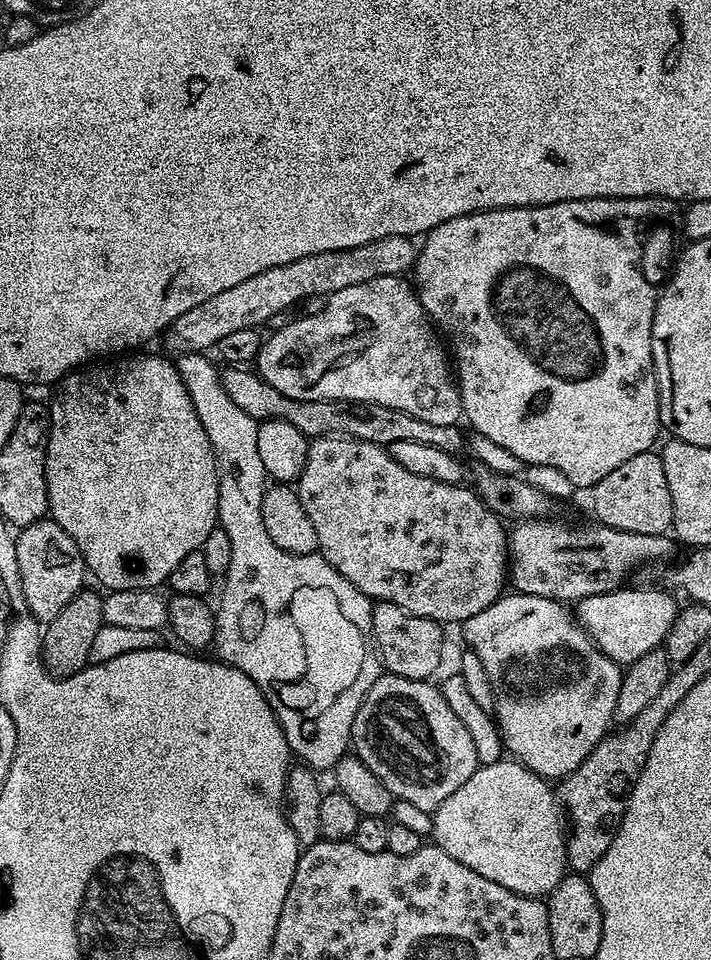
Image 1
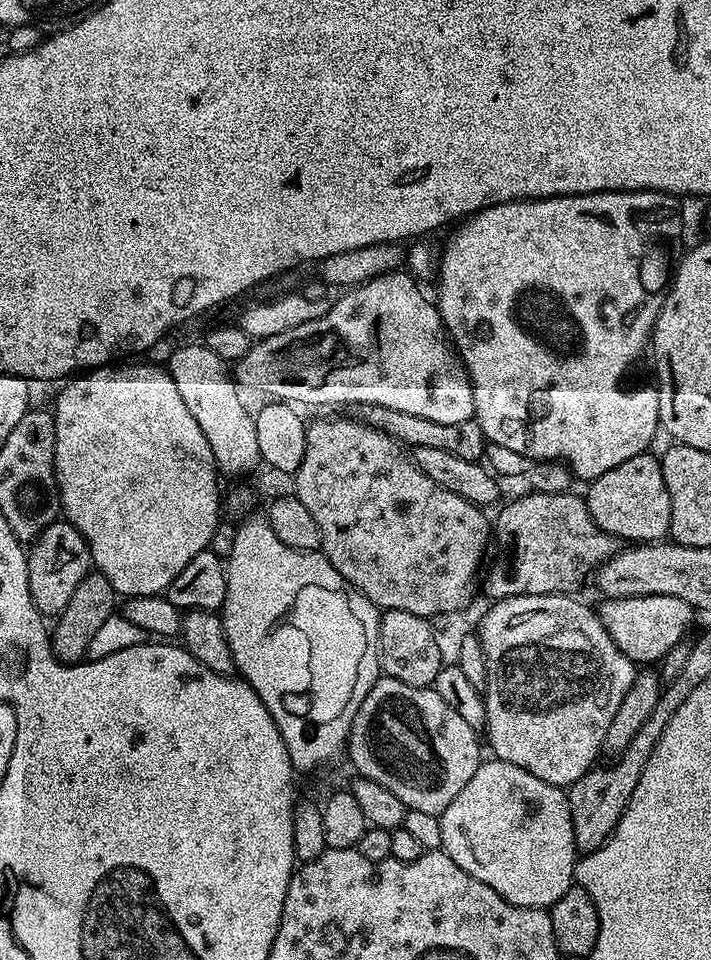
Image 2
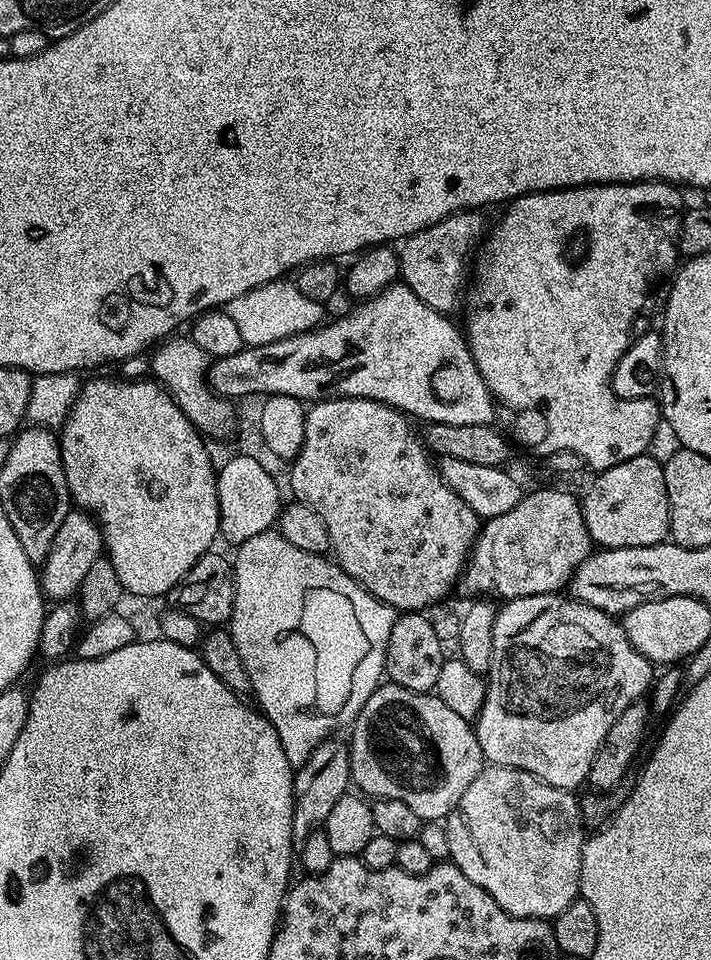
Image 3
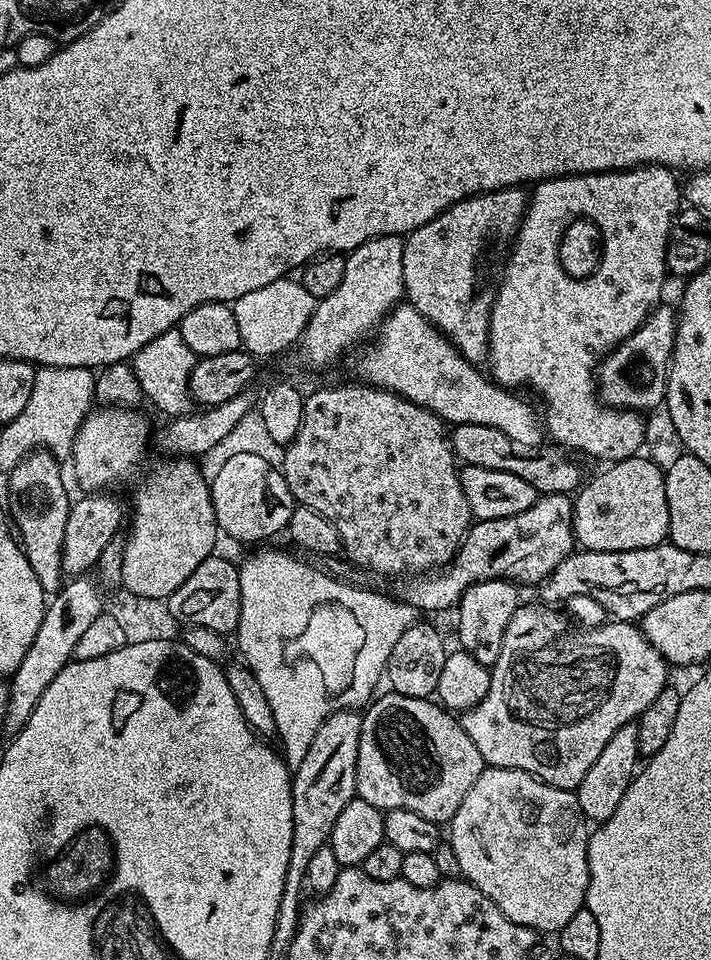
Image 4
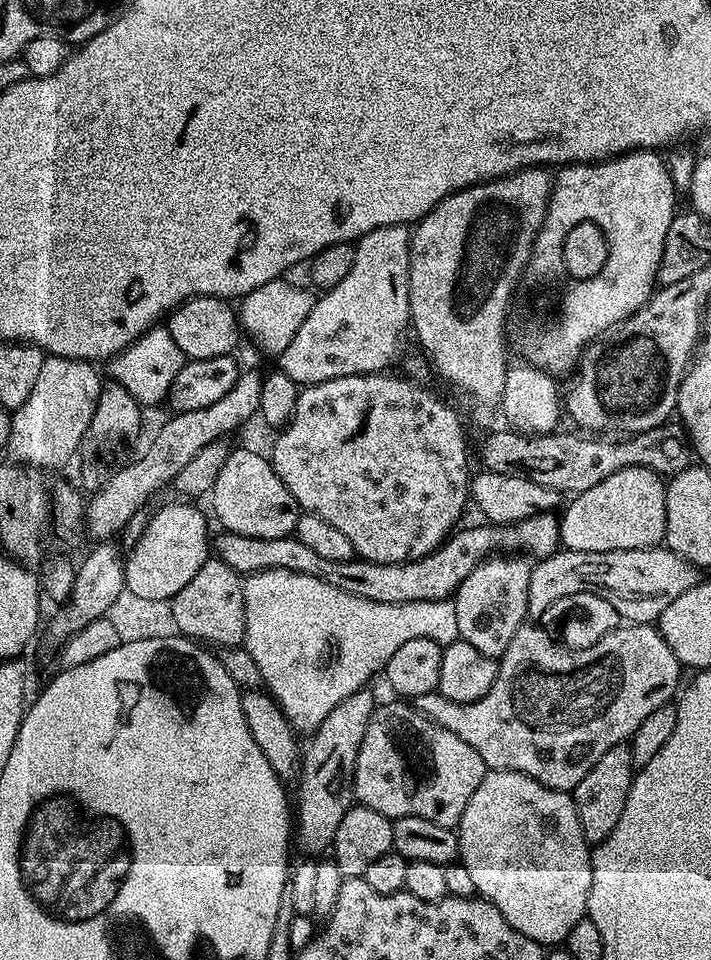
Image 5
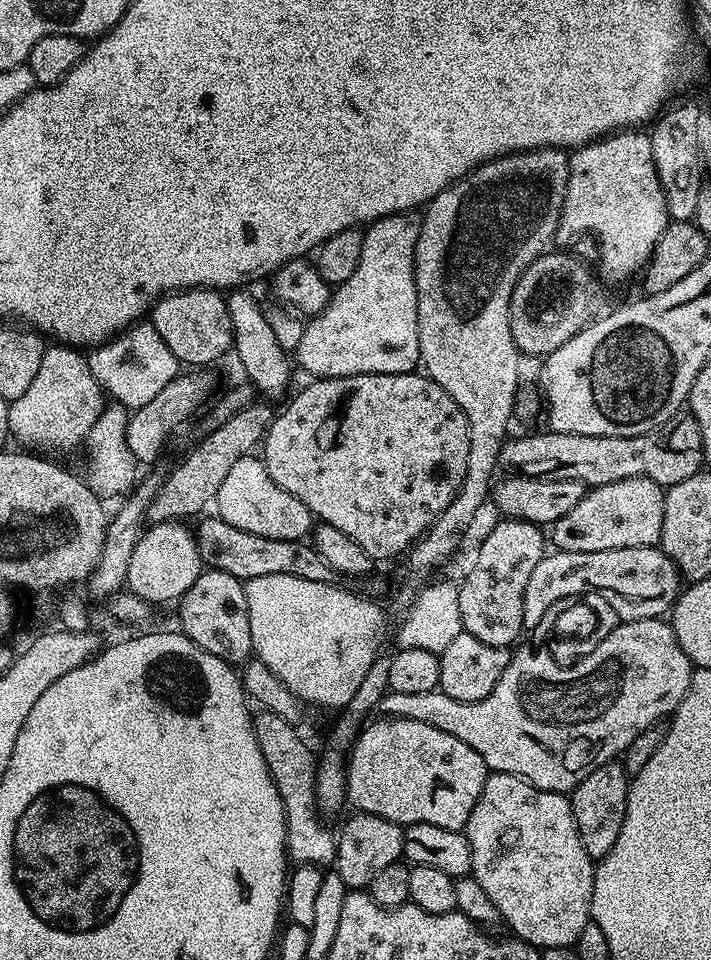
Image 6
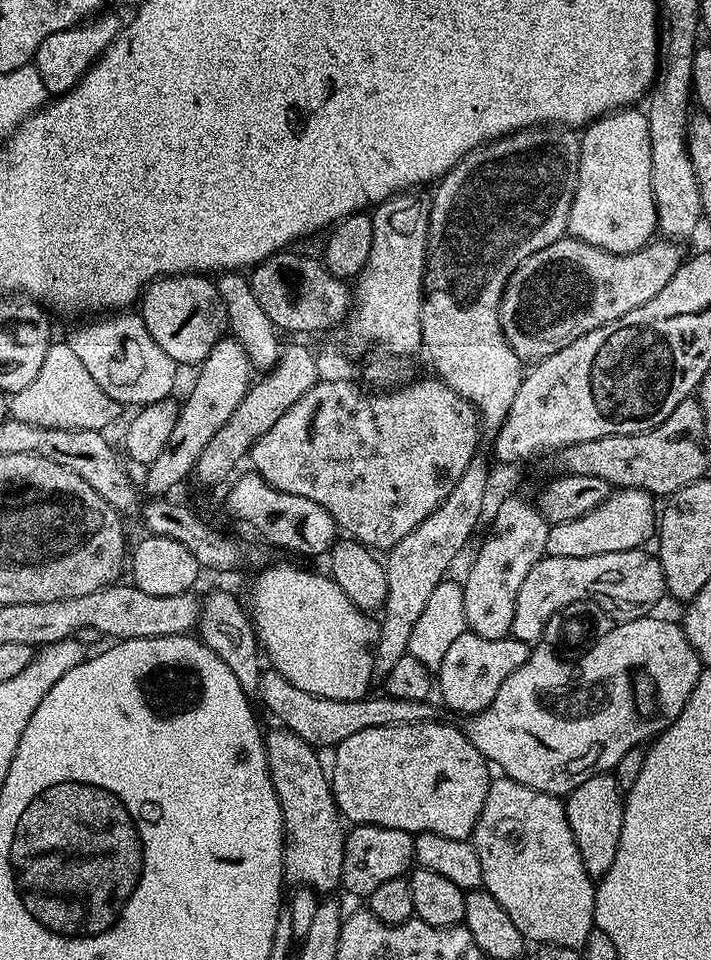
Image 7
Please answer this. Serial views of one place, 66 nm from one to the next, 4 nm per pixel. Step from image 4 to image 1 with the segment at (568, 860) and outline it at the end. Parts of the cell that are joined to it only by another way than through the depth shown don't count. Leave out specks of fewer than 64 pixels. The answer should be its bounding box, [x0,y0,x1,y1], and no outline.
[431,758,568,897]

